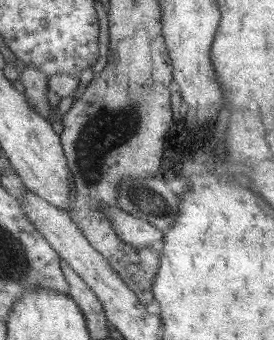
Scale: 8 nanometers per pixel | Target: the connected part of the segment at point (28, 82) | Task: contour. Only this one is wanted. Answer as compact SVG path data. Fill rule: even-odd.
M27 66L23 70L21 86L23 86L31 105L43 116L54 120L53 109L49 103L49 75L35 66Z

